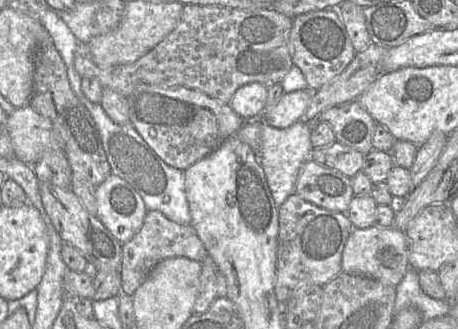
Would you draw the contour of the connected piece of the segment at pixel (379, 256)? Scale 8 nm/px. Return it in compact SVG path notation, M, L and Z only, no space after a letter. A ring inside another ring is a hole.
M394 226L355 228L344 247L341 269L348 274L367 276L384 285L396 287L410 269L407 236Z

